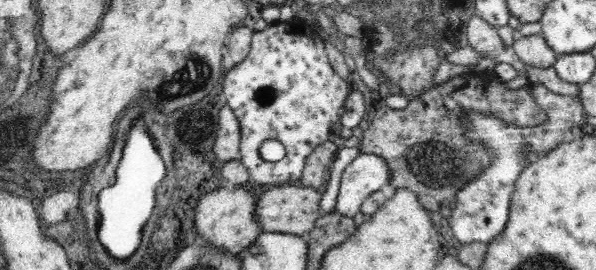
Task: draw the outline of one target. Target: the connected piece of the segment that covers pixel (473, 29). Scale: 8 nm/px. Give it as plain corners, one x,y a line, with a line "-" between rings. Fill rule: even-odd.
481,16
472,17
465,29
468,37
468,45
471,45
481,58
489,58
497,64
513,65
518,70
519,76
506,85
507,88
520,89
530,85
527,77
526,64
519,60
513,45
506,45
501,40
497,28
489,25

